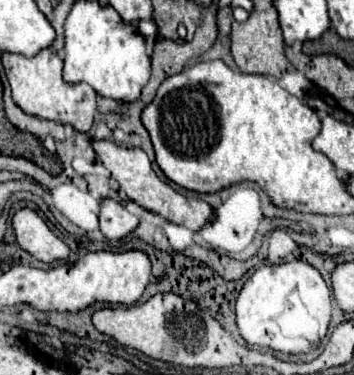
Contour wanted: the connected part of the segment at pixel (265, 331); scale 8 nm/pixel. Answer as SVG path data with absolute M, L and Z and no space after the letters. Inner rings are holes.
M306 261L258 267L244 283L236 299L236 325L250 345L270 347L282 353L306 353L318 347L328 331L332 297L324 277Z

